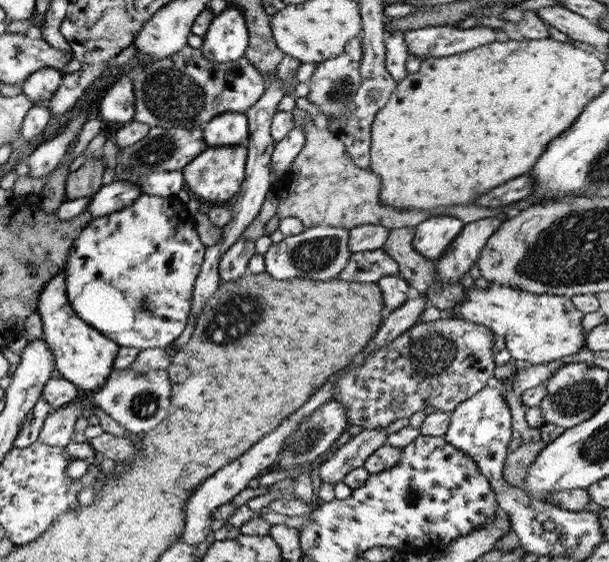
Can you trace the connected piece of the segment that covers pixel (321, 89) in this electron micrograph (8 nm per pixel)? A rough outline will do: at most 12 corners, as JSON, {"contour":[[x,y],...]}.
{"contour":[[361,35],[317,63],[307,98],[341,115],[361,85]]}

